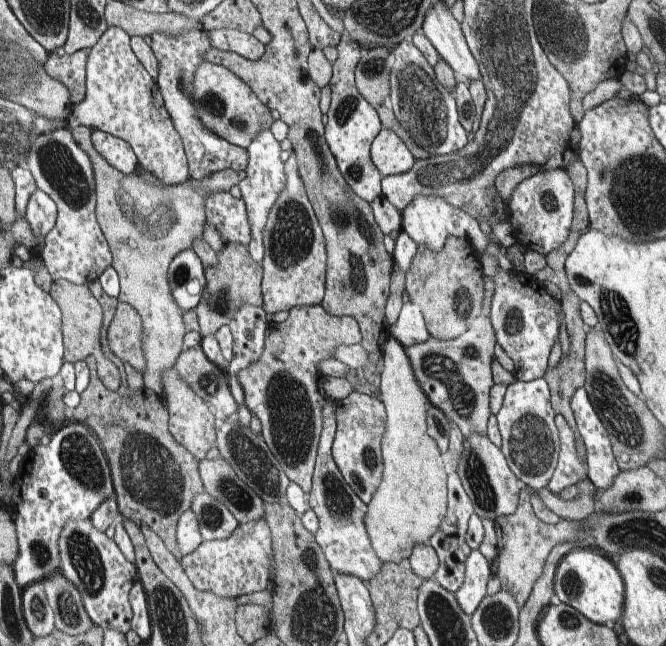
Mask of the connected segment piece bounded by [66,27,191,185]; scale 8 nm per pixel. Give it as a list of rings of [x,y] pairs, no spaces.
[[[109,27],[89,54],[87,68],[88,92],[81,103],[74,105],[66,118],[70,129],[84,125],[125,139],[137,153],[140,166],[164,185],[180,185],[190,179],[187,156],[180,133],[176,130],[168,109],[165,107],[164,94],[156,79],[146,70],[145,65],[135,54],[134,35],[126,34],[120,27]]]

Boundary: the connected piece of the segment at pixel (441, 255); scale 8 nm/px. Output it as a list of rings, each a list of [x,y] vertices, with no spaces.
[[[448,237],[444,246],[439,251],[433,251],[426,245],[418,245],[410,268],[405,272],[405,289],[410,301],[417,304],[423,312],[427,329],[432,337],[438,336],[446,340],[455,338],[470,328],[471,322],[482,312],[482,300],[484,300],[484,274],[480,268],[480,262],[474,254],[474,246],[468,239]]]

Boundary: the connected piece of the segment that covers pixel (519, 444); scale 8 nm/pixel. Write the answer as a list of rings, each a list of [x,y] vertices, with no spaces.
[[[546,379],[517,381],[508,385],[496,418],[502,439],[499,449],[506,457],[510,470],[521,485],[527,485],[532,491],[545,489],[556,472],[561,445]]]

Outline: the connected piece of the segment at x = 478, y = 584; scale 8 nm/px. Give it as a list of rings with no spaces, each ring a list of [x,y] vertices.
[[[471,549],[465,562],[465,581],[455,594],[458,604],[466,614],[474,614],[486,596],[486,584],[493,575],[490,565],[489,560],[478,549]]]

